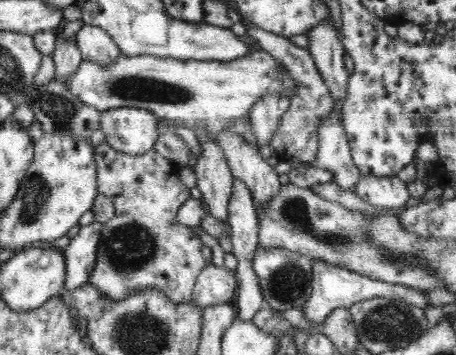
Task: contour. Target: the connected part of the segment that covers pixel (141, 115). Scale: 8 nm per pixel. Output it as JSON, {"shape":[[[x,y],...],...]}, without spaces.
{"shape":[[[113,108],[102,112],[100,128],[112,148],[139,156],[154,149],[159,136],[158,120],[153,112],[143,108]]]}

